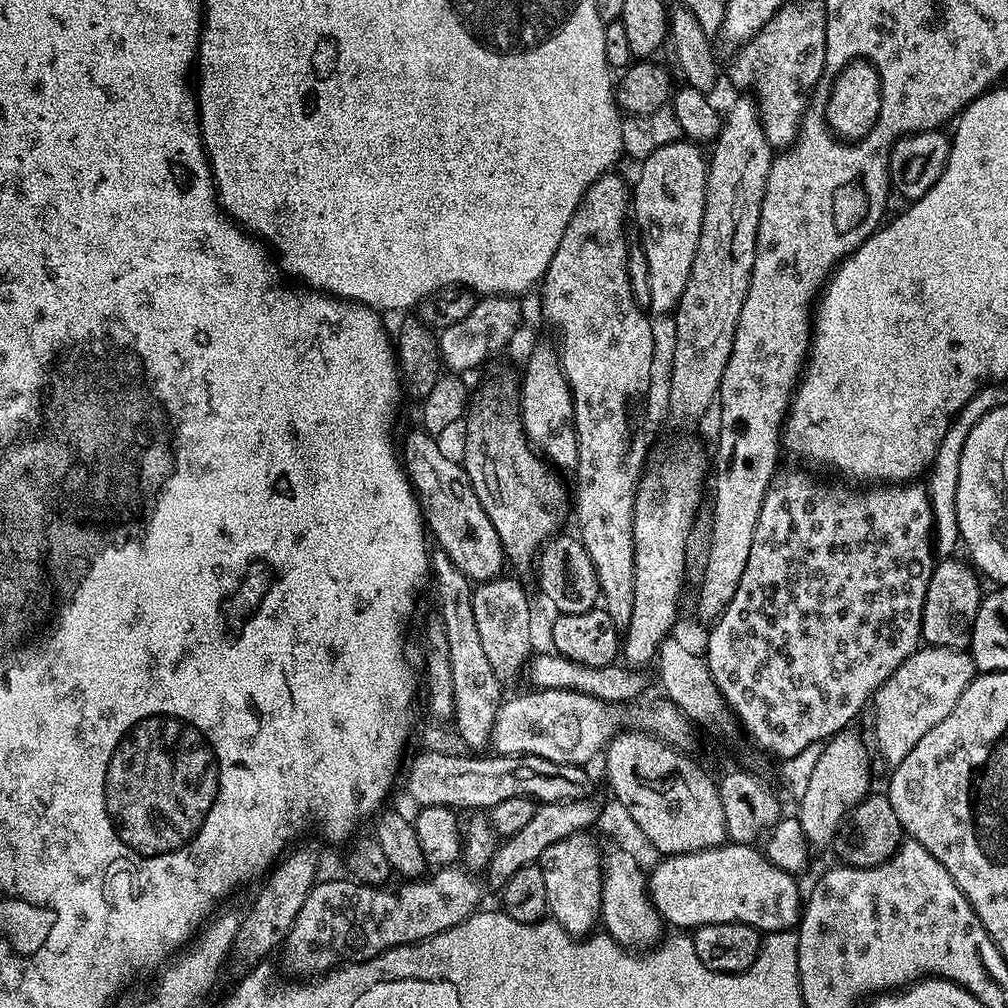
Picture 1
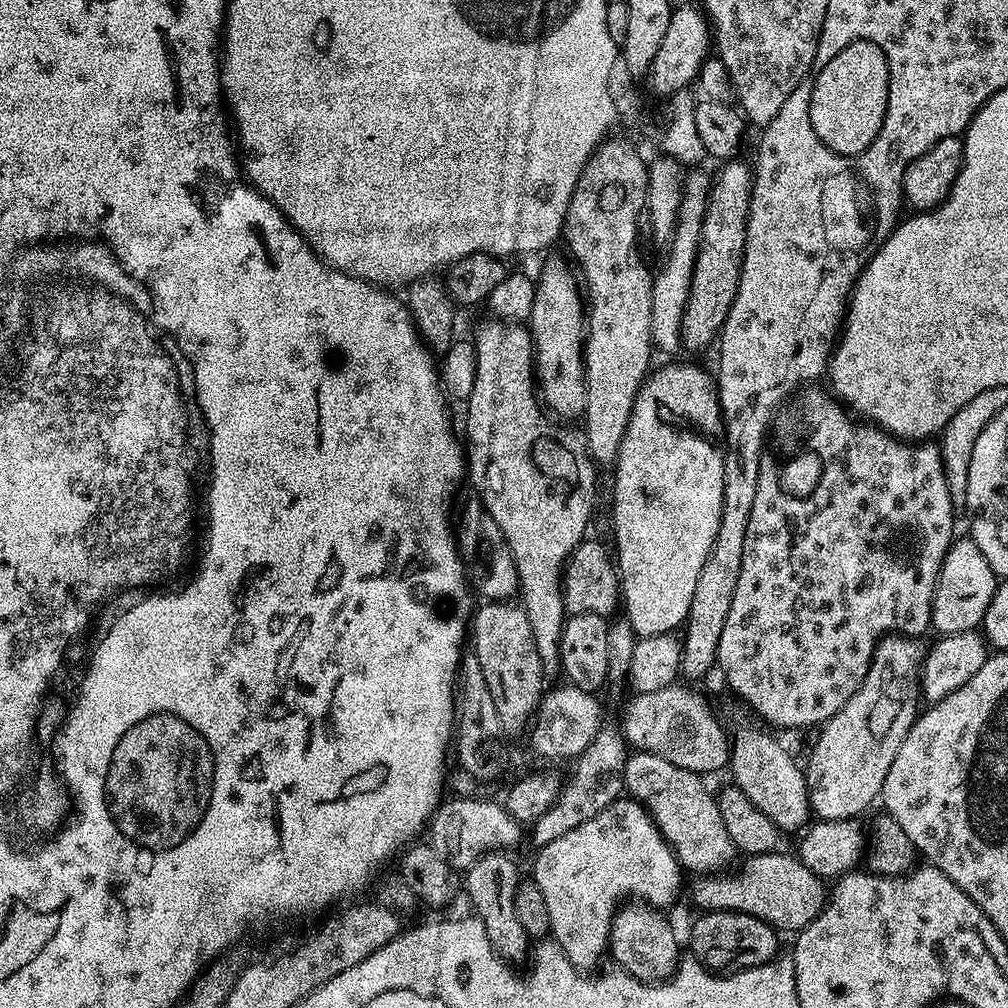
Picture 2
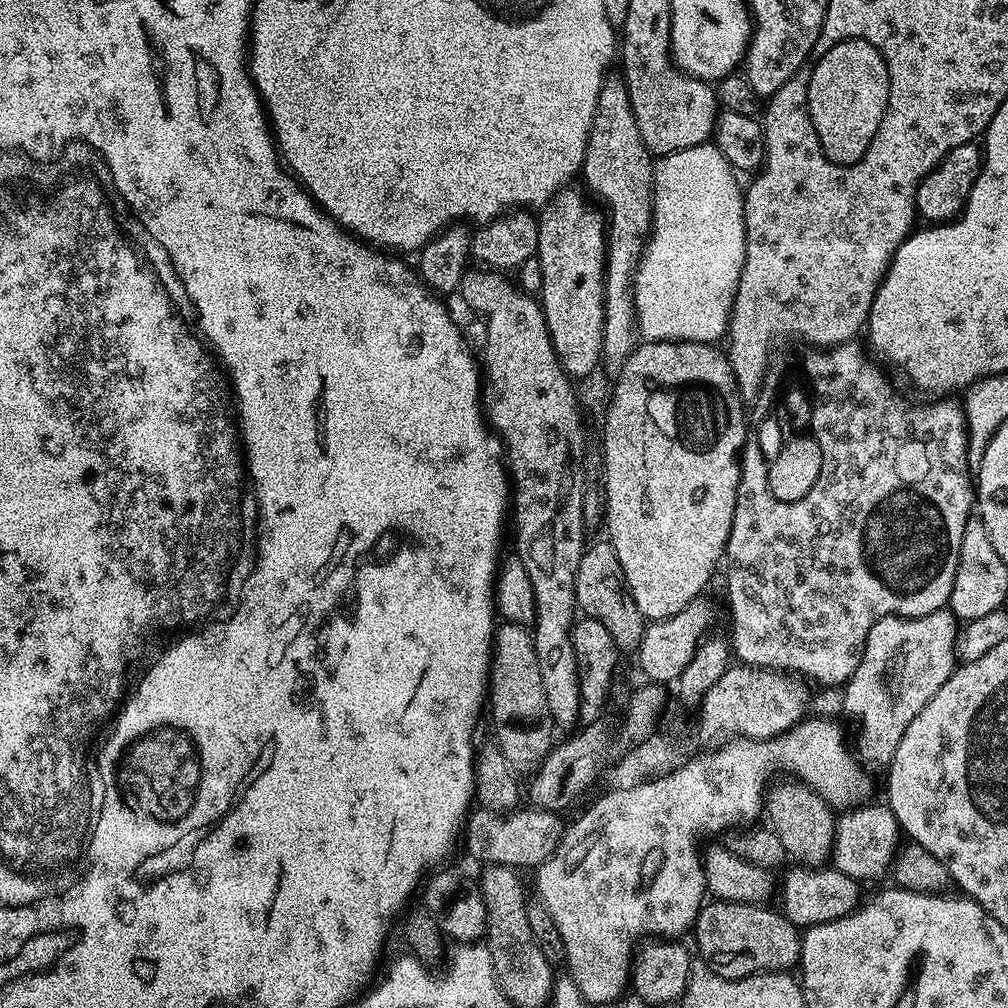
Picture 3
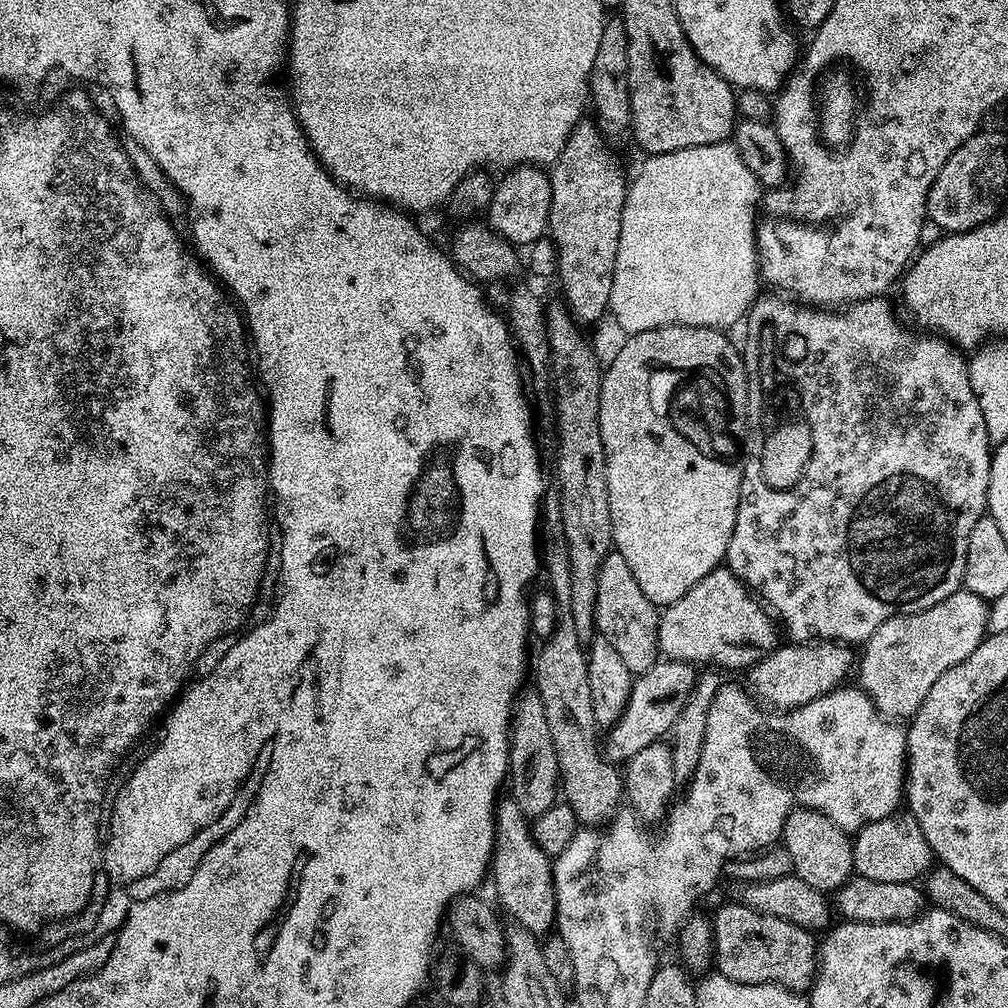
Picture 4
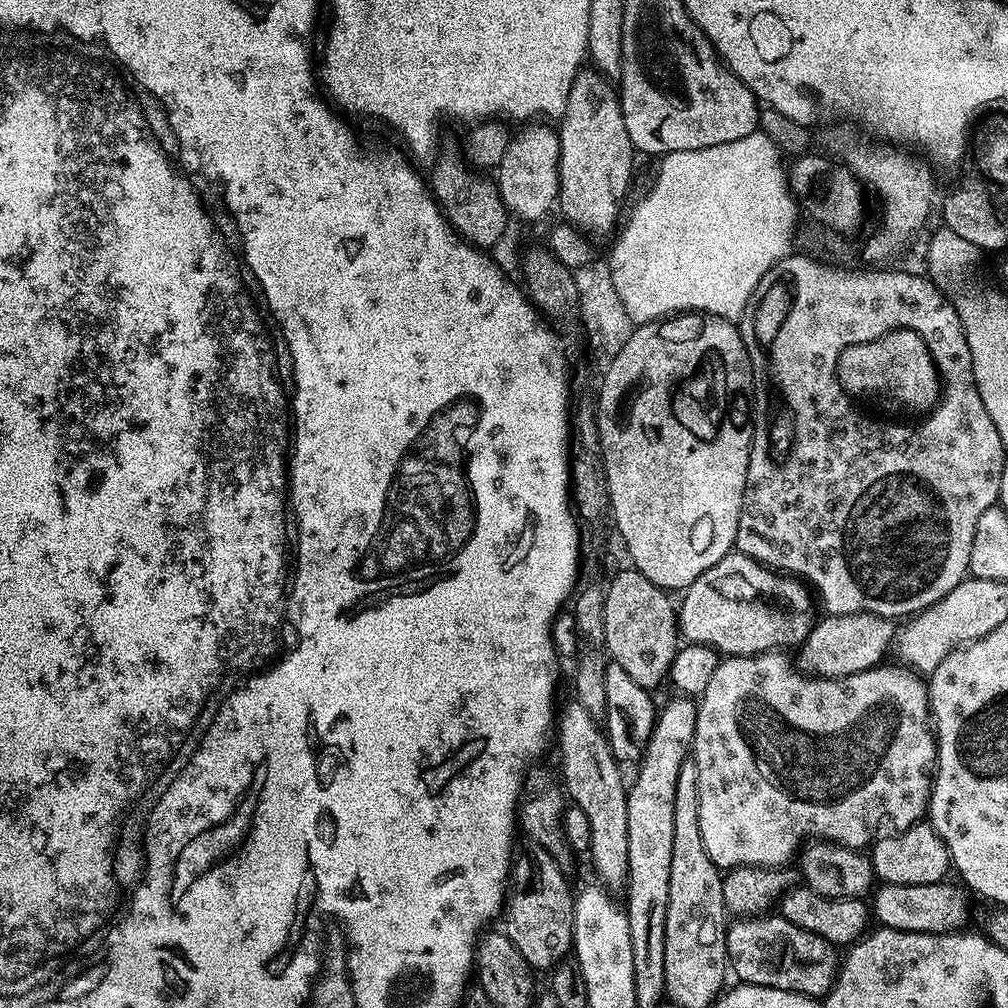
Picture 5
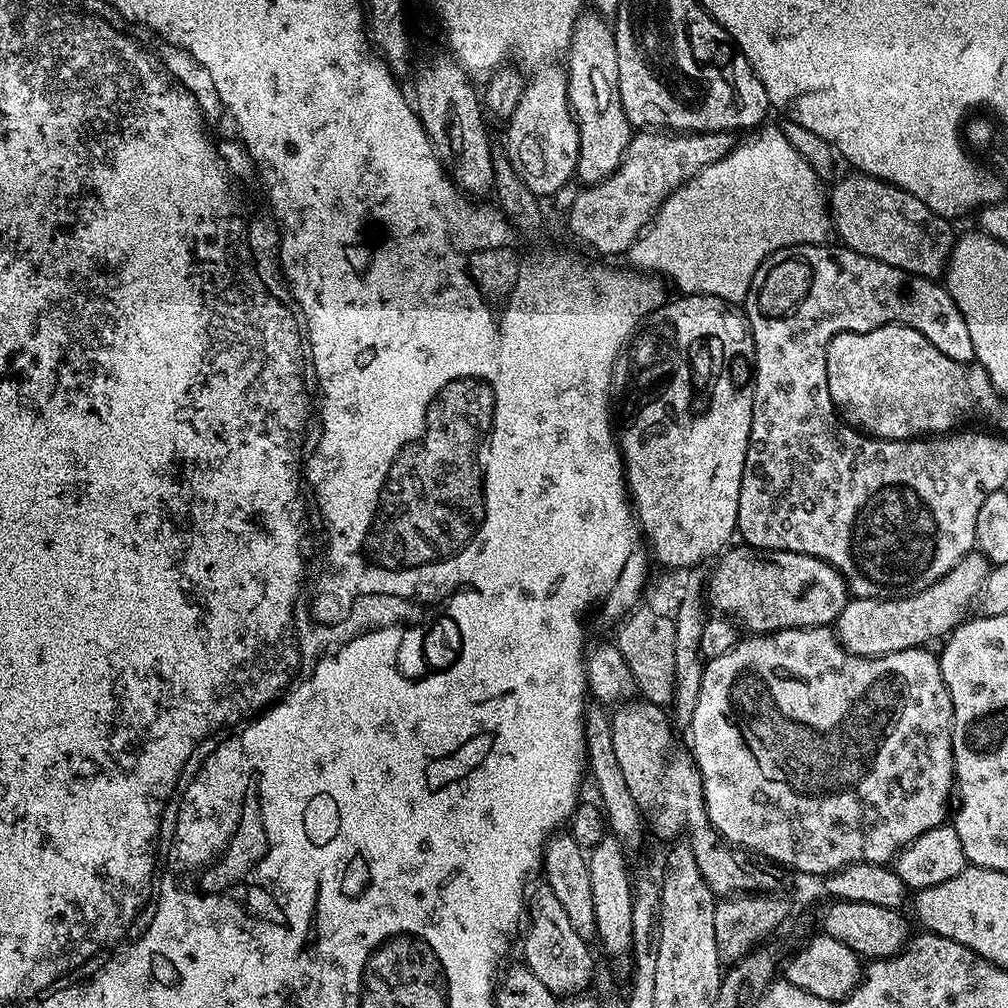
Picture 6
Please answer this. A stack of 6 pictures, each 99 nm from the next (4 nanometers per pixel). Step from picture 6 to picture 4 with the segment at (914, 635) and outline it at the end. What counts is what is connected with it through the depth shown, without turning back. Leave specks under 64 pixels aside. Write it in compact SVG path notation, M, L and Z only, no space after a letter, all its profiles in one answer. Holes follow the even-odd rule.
M831 640L788 642L785 648L784 645L777 647L776 651L767 653L764 659L752 665L747 673L747 687L754 693L757 701L773 709L797 708L806 702L814 702L814 698L833 692L845 683L844 675L854 668L852 652L849 645Z

